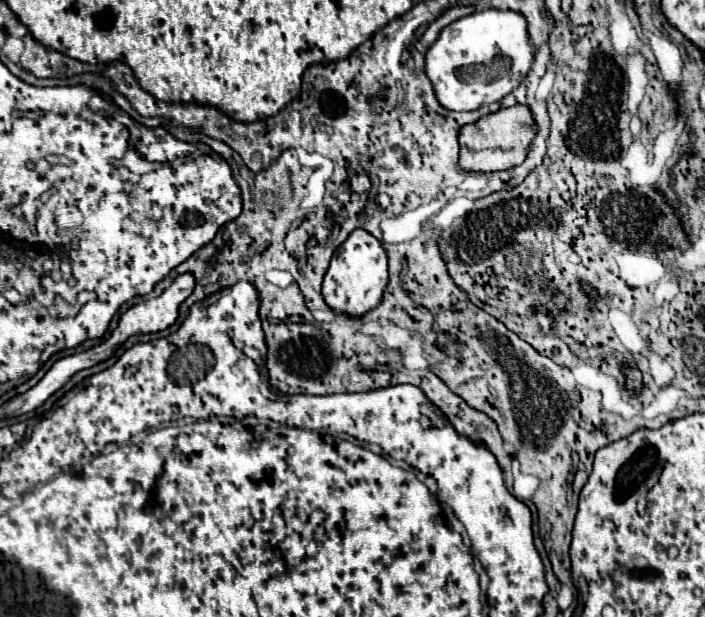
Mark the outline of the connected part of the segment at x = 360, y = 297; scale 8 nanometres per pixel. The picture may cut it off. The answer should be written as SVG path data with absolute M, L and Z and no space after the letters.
M358 228L334 252L330 268L324 274L322 296L334 312L346 314L350 318L360 318L366 312L374 310L382 302L382 294L384 294L386 284L388 284L388 258L386 258L386 252L384 252L382 244L372 234Z

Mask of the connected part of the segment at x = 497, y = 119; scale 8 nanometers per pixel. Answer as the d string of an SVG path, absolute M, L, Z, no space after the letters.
M516 104L510 108L500 108L498 112L486 114L480 120L466 124L458 132L460 156L458 168L462 172L496 172L518 166L526 158L526 150L536 134L536 124L528 106Z

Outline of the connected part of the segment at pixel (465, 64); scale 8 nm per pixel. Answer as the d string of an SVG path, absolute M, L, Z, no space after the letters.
M484 10L470 16L464 16L452 24L448 24L438 40L426 52L426 76L430 78L436 100L446 110L478 110L484 104L500 102L506 94L510 94L528 74L532 66L534 50L530 38L526 34L526 20L518 12L502 12L502 10Z

